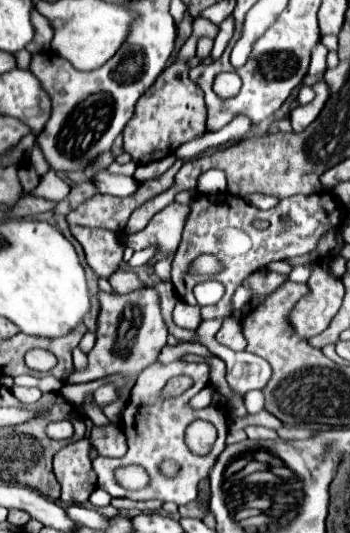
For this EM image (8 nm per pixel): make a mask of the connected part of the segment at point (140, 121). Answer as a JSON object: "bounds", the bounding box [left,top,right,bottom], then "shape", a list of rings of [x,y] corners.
{"bounds":[122,17,219,165],"shape":[[[203,17],[195,19],[190,39],[178,51],[176,61],[164,71],[164,75],[160,75],[156,79],[156,83],[148,89],[148,93],[144,93],[142,99],[136,103],[136,111],[122,131],[124,151],[132,157],[132,161],[136,165],[160,161],[160,159],[172,155],[182,143],[196,139],[196,137],[206,133],[206,127],[204,127],[204,119],[206,119],[204,95],[196,87],[196,83],[192,83],[188,77],[188,71],[190,71],[188,61],[196,55],[198,39],[200,37],[214,39],[218,31],[219,27],[209,20]]]}

